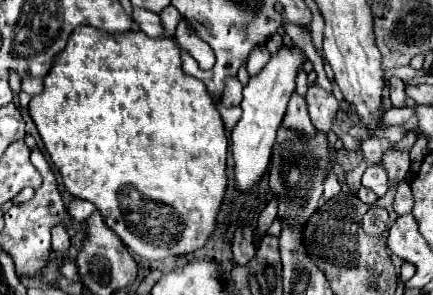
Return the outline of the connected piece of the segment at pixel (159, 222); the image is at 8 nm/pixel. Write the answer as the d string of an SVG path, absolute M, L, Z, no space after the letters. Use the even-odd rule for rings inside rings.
M90 26L76 28L44 76L42 94L32 96L28 110L50 160L62 172L66 190L92 202L134 254L164 260L204 246L226 190L228 138L204 82L182 72L174 40L150 38L144 32L106 34Z

